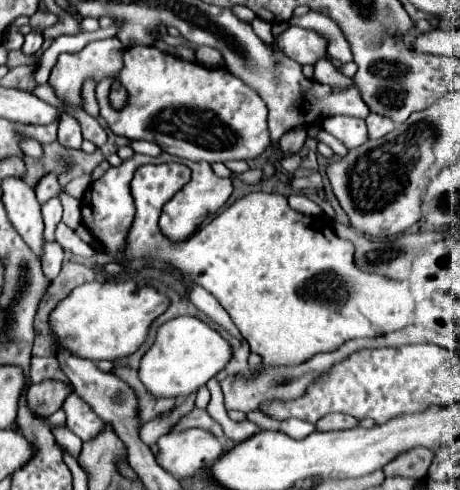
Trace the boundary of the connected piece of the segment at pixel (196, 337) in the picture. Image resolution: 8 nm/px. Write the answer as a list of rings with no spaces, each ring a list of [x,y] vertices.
[[[177,317],[157,329],[155,343],[145,351],[139,363],[139,379],[147,391],[157,397],[187,397],[217,375],[231,359],[229,343],[197,317]]]

